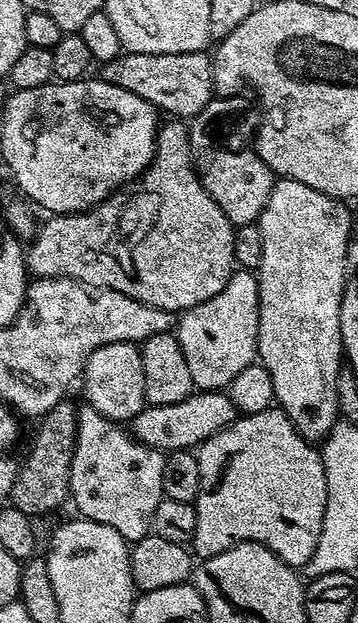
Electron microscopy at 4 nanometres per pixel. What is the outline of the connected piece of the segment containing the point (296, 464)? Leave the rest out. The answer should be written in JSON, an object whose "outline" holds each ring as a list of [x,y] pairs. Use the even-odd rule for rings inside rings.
{"outline":[[[272,405],[263,412],[242,414],[240,417],[234,418],[229,426],[219,433],[215,433],[206,443],[196,448],[195,454],[199,461],[199,497],[195,504],[197,520],[195,521],[195,537],[191,547],[198,560],[215,557],[215,553],[223,553],[235,546],[236,543],[258,543],[271,549],[271,553],[275,553],[283,562],[288,563],[294,569],[304,568],[305,564],[311,561],[311,557],[315,553],[315,545],[319,545],[319,533],[323,529],[323,513],[327,513],[327,473],[323,469],[320,450],[301,436],[280,406]]]}

